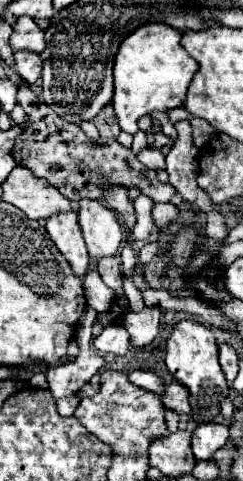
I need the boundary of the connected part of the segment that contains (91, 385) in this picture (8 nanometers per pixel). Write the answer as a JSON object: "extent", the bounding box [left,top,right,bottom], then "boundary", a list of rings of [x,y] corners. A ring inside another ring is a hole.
{"extent":[79,374,99,398],"boundary":[[[95,374],[89,382],[85,382],[85,386],[79,390],[79,396],[81,398],[89,398],[89,396],[95,396],[95,392],[99,390],[99,374]]]}

